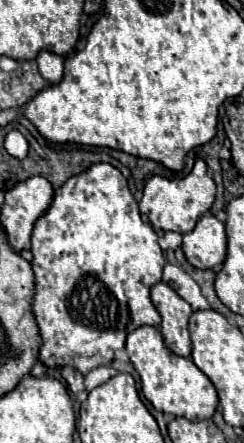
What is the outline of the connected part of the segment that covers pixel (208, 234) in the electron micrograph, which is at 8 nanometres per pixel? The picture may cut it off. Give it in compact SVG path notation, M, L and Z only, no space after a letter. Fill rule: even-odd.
M204 214L196 228L184 234L182 252L196 268L214 268L216 264L222 264L226 258L224 224L212 214Z

